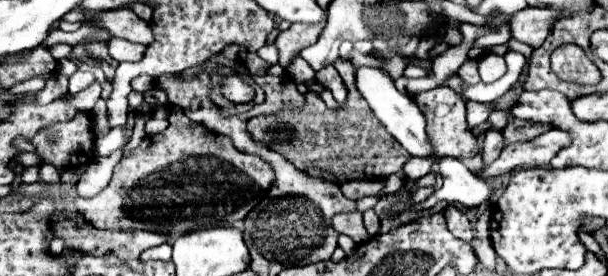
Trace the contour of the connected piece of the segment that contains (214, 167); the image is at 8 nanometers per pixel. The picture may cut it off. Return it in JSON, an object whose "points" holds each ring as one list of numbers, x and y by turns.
{"points":[[171,106,167,130,143,138,139,148,117,164,109,186,91,200,83,200,79,196,73,198,73,210,99,230,135,230,139,228,139,222,145,222,145,230,165,234,169,238,213,226,237,226,269,190,273,170,265,160,239,160,235,158,235,148,231,144,225,146,215,148,215,142,207,142,205,126,191,122,181,108]]}

